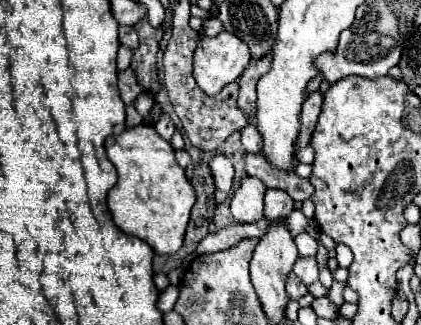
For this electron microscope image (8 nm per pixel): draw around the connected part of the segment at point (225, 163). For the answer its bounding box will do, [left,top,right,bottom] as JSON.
[210,154,234,204]

